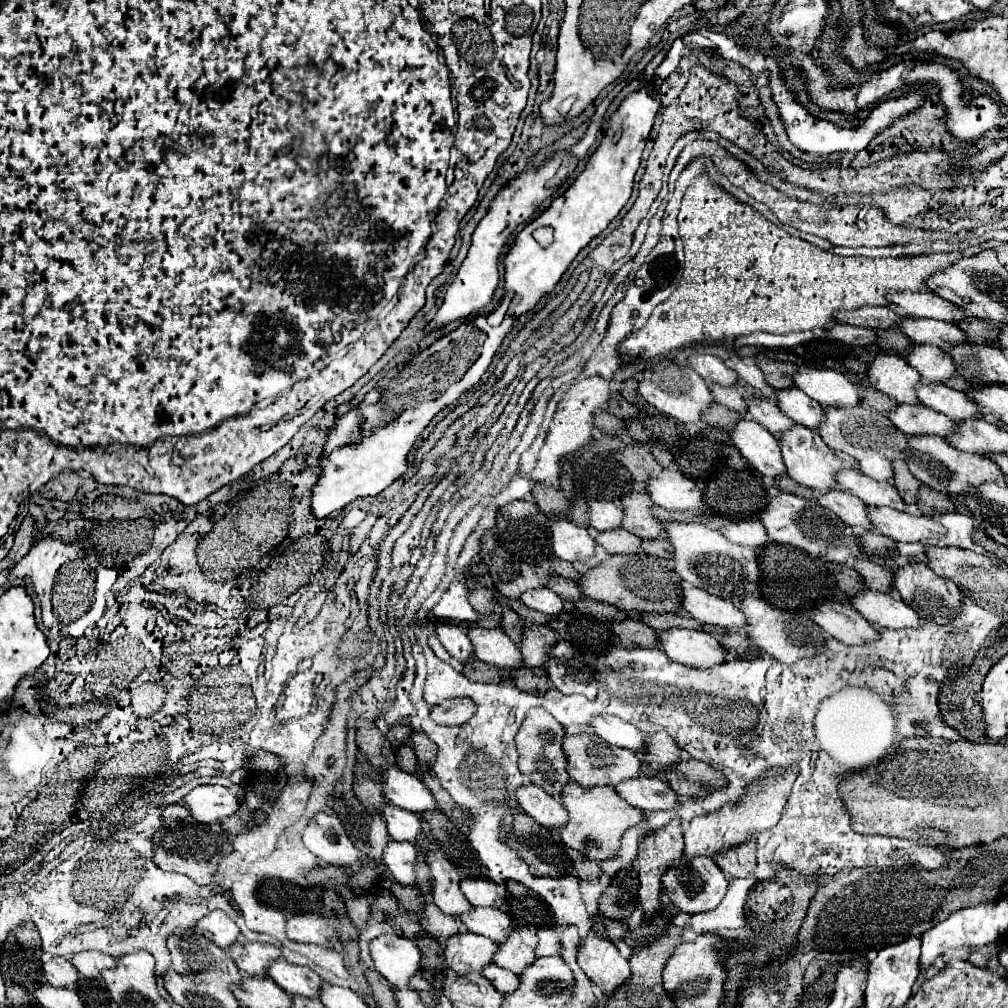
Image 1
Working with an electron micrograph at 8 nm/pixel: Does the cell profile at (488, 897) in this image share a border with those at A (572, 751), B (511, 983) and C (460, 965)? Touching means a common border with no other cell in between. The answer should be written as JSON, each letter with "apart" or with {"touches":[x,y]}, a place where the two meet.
{"A":"apart","B":"apart","C":"apart"}

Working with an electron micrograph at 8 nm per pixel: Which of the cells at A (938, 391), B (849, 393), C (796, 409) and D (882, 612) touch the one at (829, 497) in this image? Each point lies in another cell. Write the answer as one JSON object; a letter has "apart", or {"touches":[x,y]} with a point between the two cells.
{"A":"apart","B":"apart","C":"apart","D":"apart"}

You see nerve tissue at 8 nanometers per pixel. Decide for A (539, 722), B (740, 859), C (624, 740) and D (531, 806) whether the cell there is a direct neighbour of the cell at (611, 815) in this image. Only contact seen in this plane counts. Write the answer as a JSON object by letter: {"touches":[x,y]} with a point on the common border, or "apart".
{"A":{"touches":[563,787]},"B":"apart","C":"apart","D":{"touches":[567,816]}}

